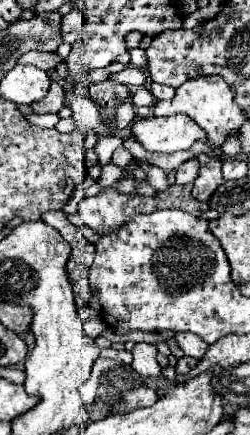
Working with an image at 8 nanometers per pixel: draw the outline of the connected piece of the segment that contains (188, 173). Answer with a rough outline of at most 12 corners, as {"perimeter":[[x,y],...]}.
{"perimeter":[[190,158],[176,172],[176,184],[194,182],[198,160]]}

